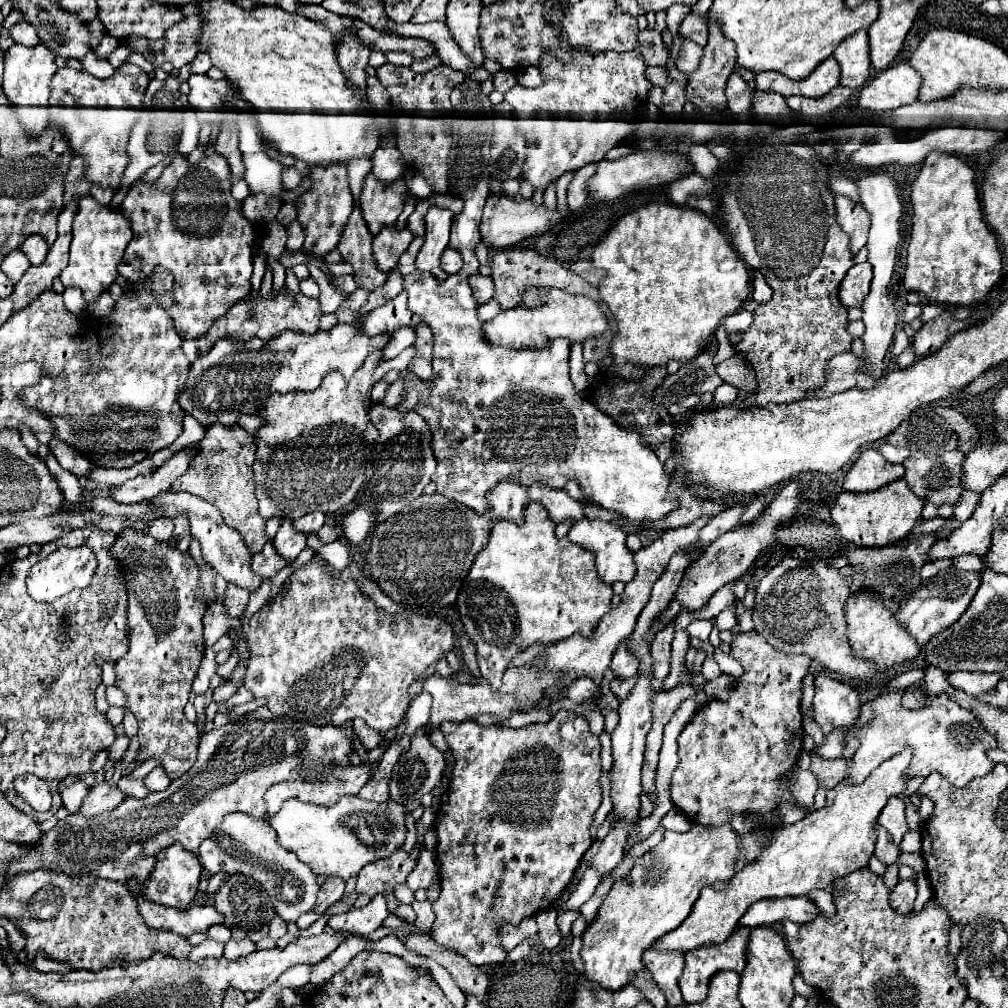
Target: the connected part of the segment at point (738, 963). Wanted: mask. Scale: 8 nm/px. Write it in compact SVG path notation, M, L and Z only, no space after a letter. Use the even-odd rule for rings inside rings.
M737 928L725 942L721 944L711 944L711 946L701 946L695 950L685 952L685 970L679 978L679 988L683 994L685 1002L703 1002L707 996L707 984L709 980L721 972L721 970L735 970L735 972L743 972L745 968L745 952L747 952L747 944L749 944L749 932L745 928Z

